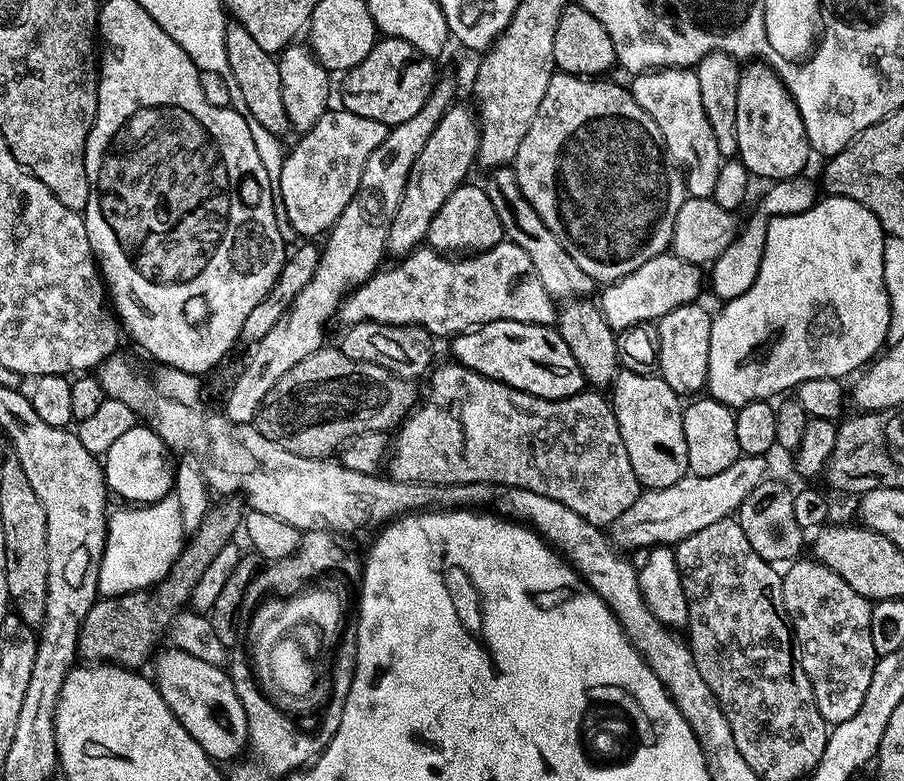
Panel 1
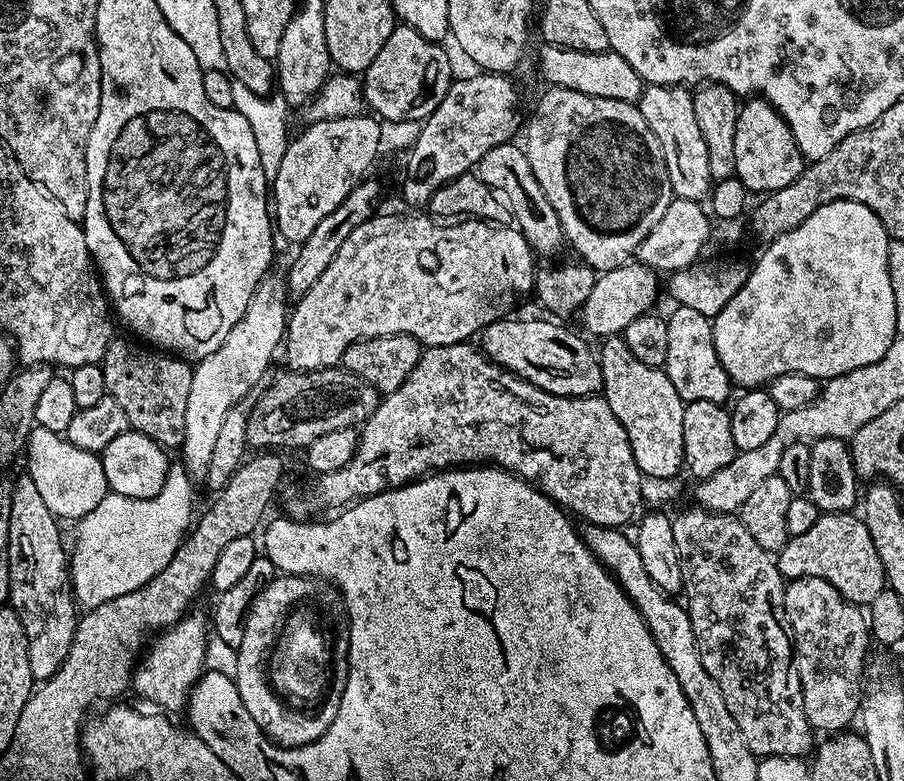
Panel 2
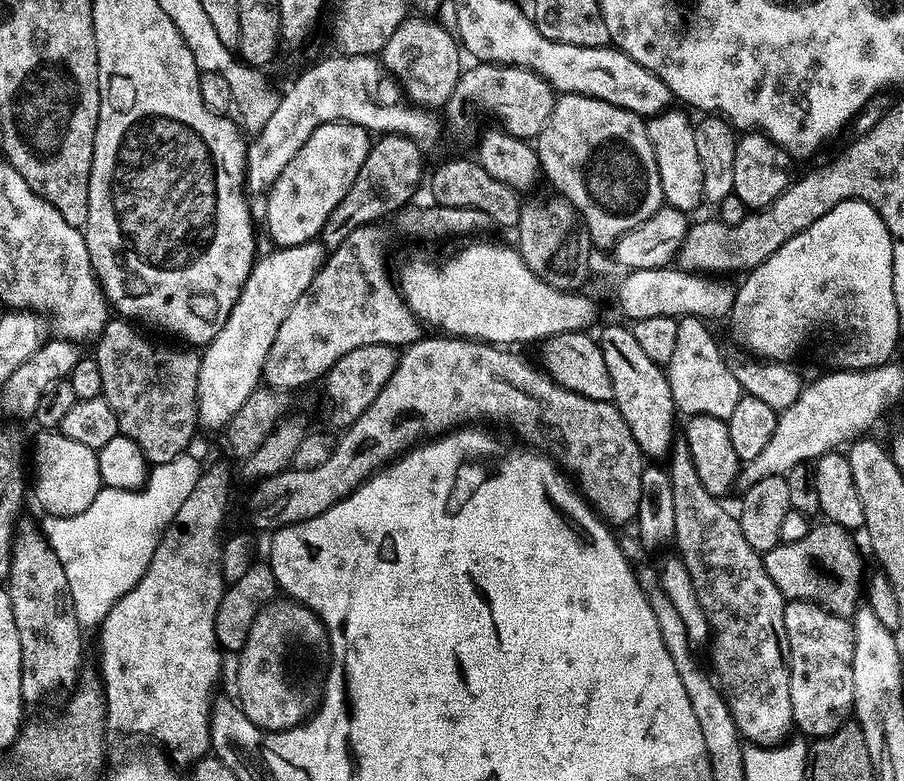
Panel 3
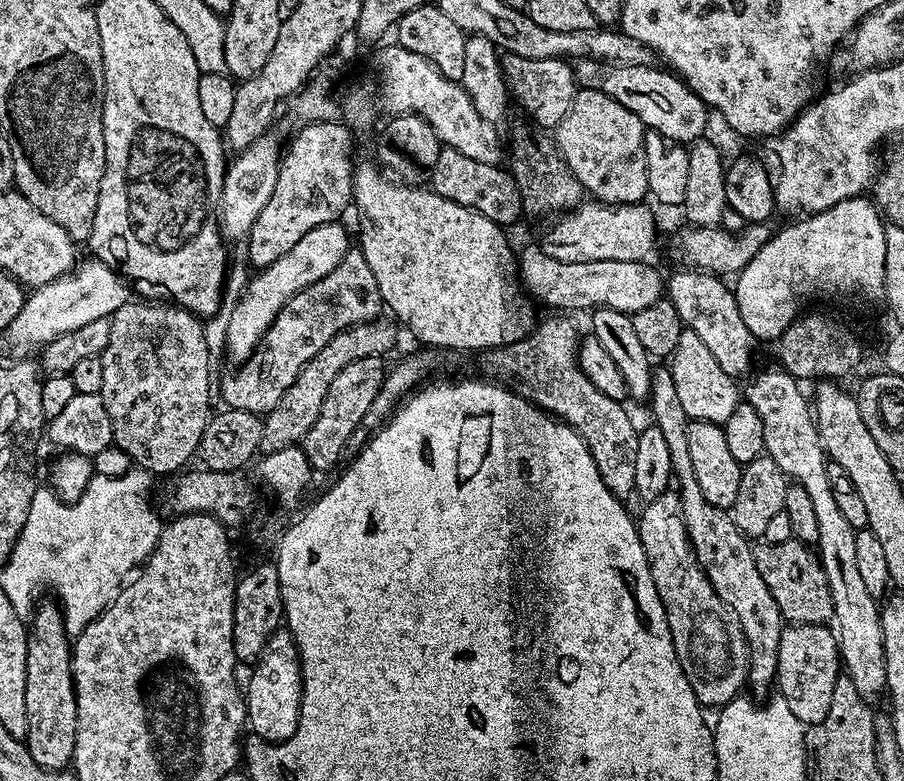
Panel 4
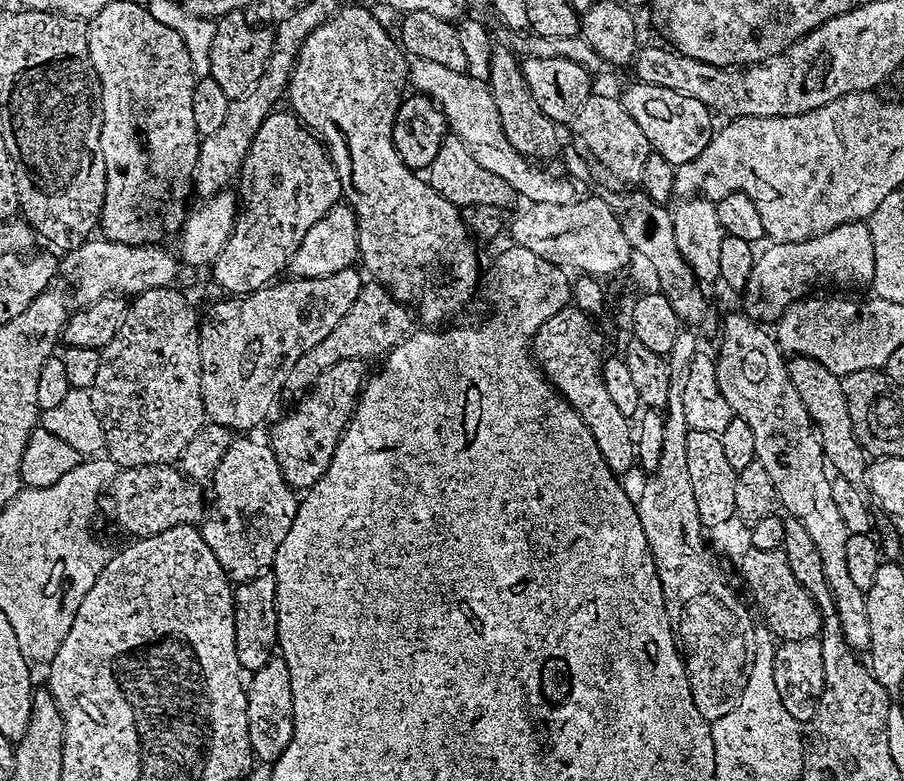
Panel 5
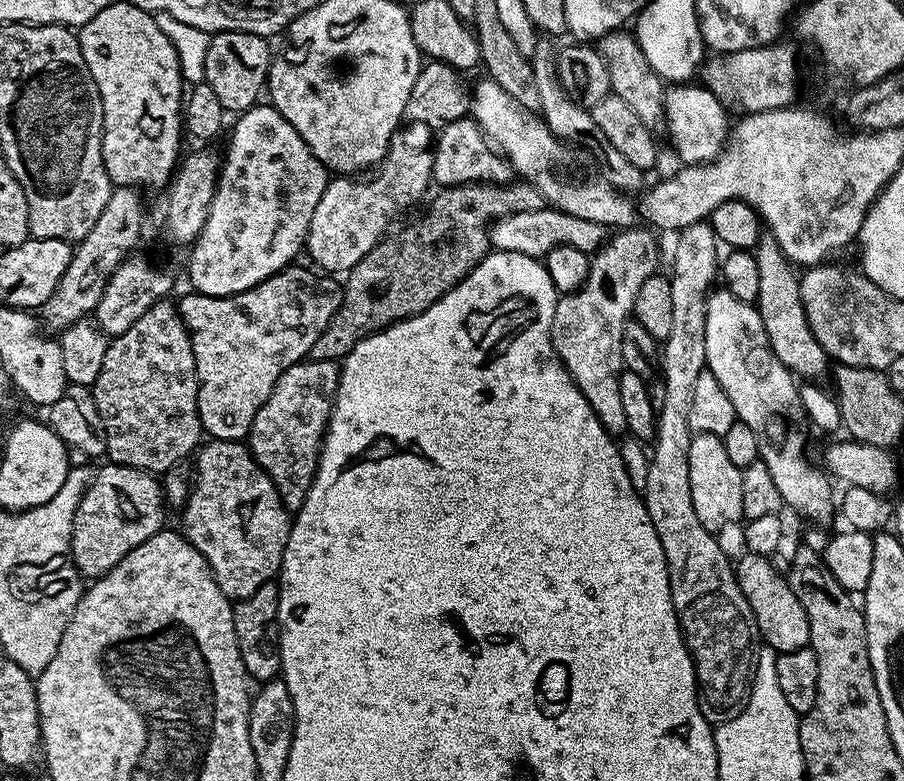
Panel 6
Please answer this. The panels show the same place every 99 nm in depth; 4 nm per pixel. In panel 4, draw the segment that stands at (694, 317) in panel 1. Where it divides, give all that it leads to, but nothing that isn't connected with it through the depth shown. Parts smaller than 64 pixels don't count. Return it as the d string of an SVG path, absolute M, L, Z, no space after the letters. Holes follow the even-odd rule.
M687 330L681 331L678 346L672 351L670 367L674 386L678 389L678 399L682 402L682 410L686 410L689 421L701 420L711 424L724 425L726 418L734 414L737 404L741 403L742 392L736 389L737 381L718 366L714 354L703 344L698 334Z

